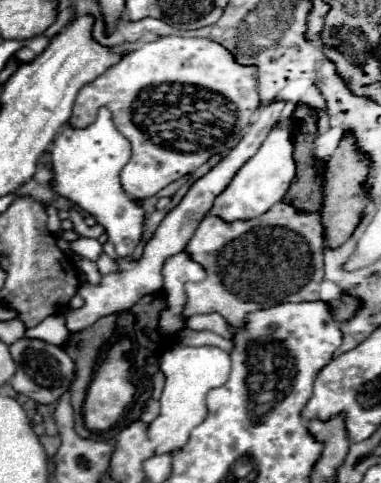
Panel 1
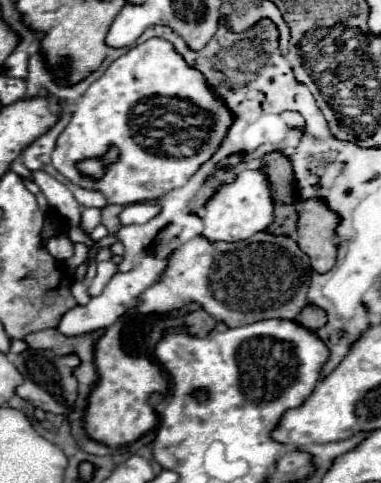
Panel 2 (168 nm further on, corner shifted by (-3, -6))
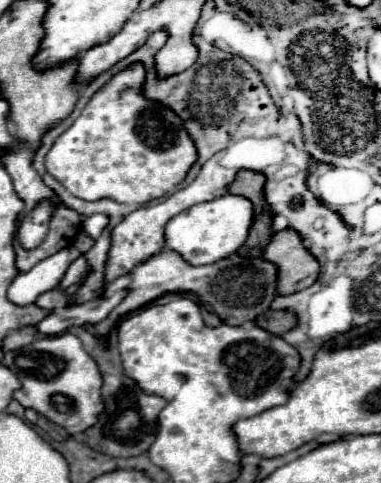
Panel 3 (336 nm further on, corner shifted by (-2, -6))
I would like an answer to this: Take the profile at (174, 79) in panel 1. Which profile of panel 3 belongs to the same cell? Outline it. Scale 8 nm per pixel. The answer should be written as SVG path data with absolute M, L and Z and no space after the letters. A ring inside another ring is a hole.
M132 65L112 77L82 109L74 125L62 133L46 155L46 171L74 197L84 201L112 199L148 203L184 181L196 161L196 147L168 107L140 95L144 67Z

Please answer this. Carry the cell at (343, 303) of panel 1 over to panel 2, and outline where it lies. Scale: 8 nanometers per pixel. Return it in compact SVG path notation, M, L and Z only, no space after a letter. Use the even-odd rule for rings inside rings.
M307 305L305 311L301 311L301 315L297 317L297 321L309 329L321 329L323 325L327 325L327 313L315 305Z

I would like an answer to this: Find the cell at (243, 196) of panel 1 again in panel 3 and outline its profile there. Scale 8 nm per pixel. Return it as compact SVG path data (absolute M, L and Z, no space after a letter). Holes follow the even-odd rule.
M222 195L218 199L190 207L172 217L164 227L164 249L176 251L188 265L210 265L232 255L244 245L252 225L252 203L240 195Z

